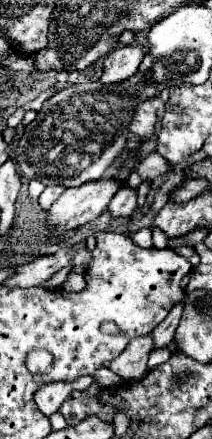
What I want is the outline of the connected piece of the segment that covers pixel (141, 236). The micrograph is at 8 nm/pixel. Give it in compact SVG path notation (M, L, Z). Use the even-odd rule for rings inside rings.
M147 227L136 232L132 237L132 241L142 247L142 248L151 248L152 244L152 231Z

